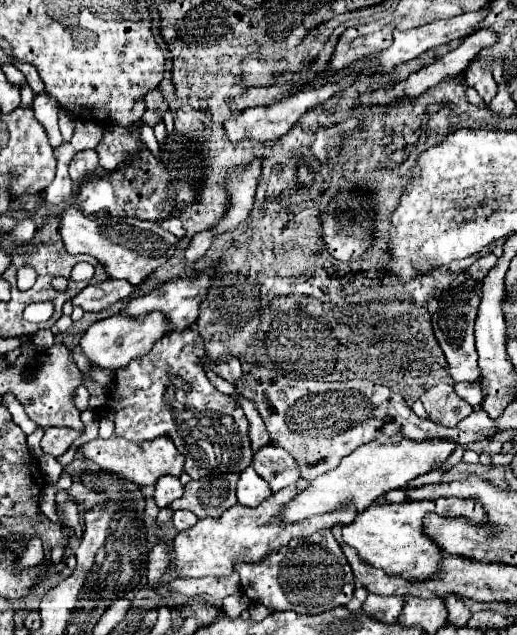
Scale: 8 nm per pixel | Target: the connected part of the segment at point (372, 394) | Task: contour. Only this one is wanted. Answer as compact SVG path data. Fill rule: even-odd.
M254 366L234 388L238 396L254 402L270 434L270 444L290 452L290 456L298 462L304 480L314 480L318 474L336 468L352 450L384 434L402 434L418 442L434 436L452 438L460 444L482 440L482 436L470 432L466 434L458 428L444 428L430 420L418 418L400 394L394 394L390 388L370 380L286 378L264 366ZM338 424L342 424L342 432Z

